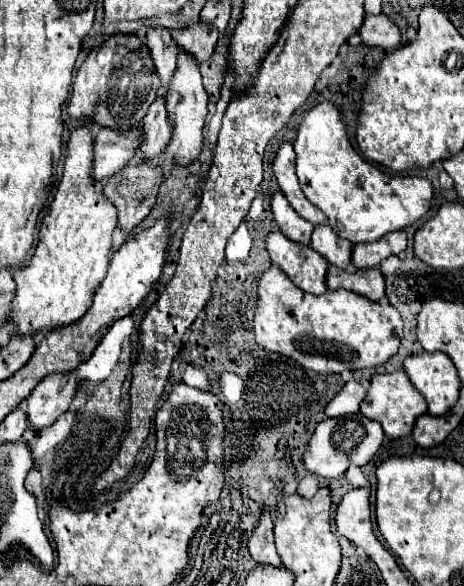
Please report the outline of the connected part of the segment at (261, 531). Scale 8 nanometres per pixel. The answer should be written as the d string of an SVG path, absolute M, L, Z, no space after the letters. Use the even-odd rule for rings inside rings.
M262 507L262 515L260 521L256 525L256 529L250 535L248 541L248 549L254 561L258 563L270 563L270 565L282 565L280 555L274 547L274 533L272 533L272 517L268 507Z

